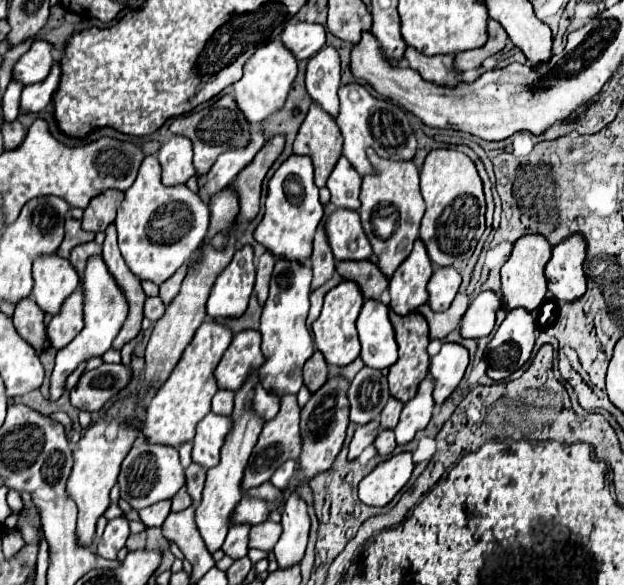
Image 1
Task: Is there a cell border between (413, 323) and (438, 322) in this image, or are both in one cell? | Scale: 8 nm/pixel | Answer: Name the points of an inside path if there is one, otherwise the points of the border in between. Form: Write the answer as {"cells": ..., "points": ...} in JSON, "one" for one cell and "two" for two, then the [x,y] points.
{"cells":"two","points":[[417,310],[420,314],[423,314],[425,316],[425,319],[427,320],[429,326],[430,340]]}

